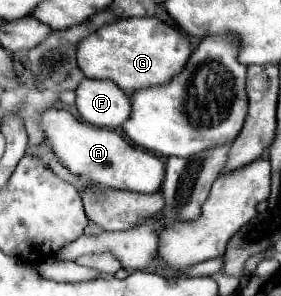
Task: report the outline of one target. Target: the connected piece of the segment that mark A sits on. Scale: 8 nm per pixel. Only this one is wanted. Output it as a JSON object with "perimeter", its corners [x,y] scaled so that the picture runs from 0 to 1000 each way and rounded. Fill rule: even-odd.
{"perimeter":[[[171,372],[149,385],[157,480],[185,493],[221,561],[278,595],[306,595],[327,615],[391,642],[456,642],[498,655],[541,655],[577,635],[584,541],[512,500],[477,493],[406,439],[342,432],[270,405],[242,372]]]}

